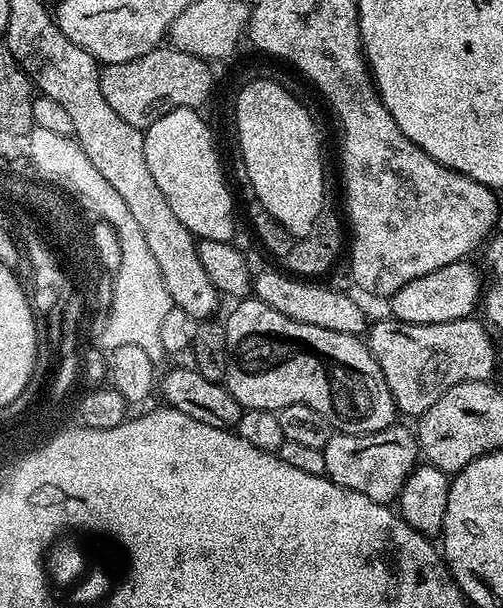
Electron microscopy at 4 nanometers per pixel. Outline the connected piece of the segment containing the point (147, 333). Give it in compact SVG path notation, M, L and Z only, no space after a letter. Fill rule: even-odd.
M42 129L37 132L37 166L65 187L77 187L76 192L89 203L96 204L99 211L106 212L121 231L124 247L123 265L119 268L111 290L113 299L107 303L107 307L113 311L113 319L110 319L110 325L105 329L107 345L104 350L111 352L121 344L139 345L139 349L143 349L143 353L147 353L149 359L160 360L161 326L164 325L169 311L171 312L171 300L167 293L167 285L163 285L163 277L159 273L159 265L155 263L155 256L151 249L147 249L147 240L143 238L135 216L127 210L123 197L119 197L119 193L111 189L111 185L101 183L101 179L89 179L89 175L81 175L81 171L85 171L85 167L81 167L85 159L81 159L81 155L73 151L76 139L72 138L69 143L65 143L69 136L59 133L45 135L46 131L47 129ZM73 179L77 179L77 183L73 183Z

